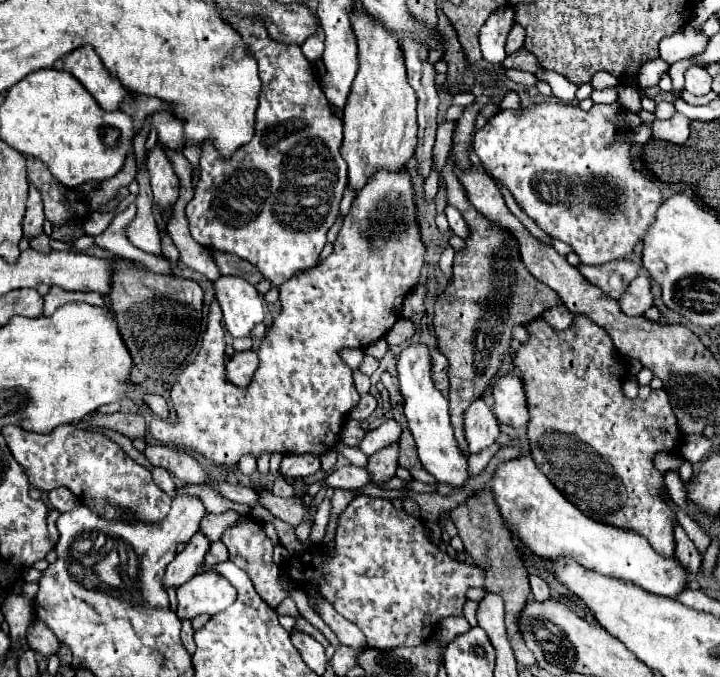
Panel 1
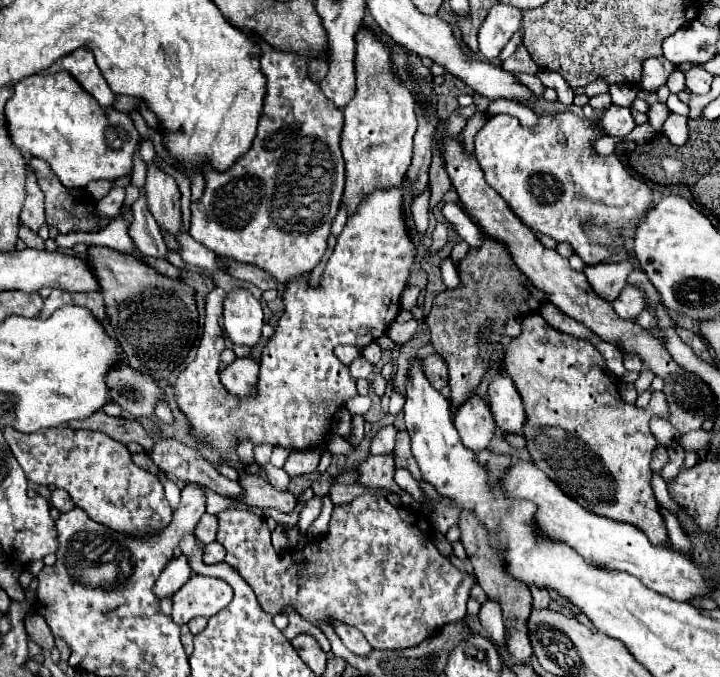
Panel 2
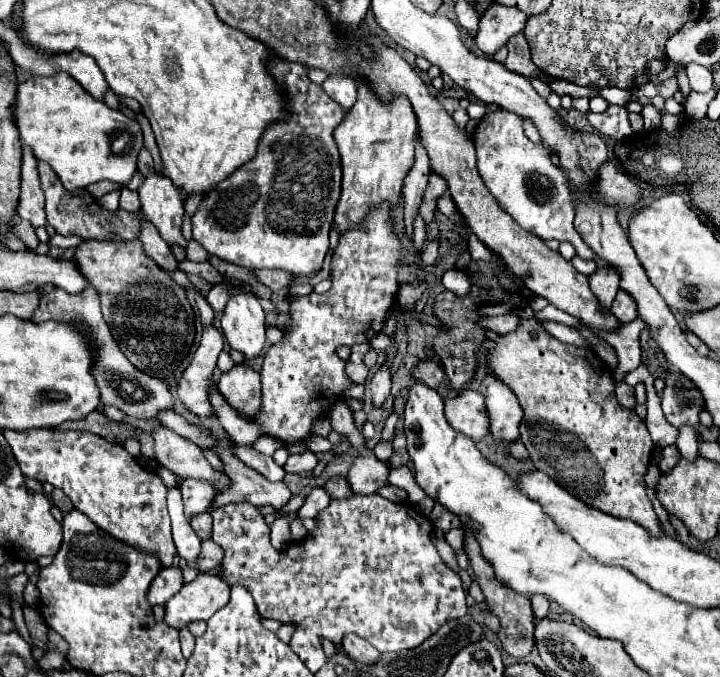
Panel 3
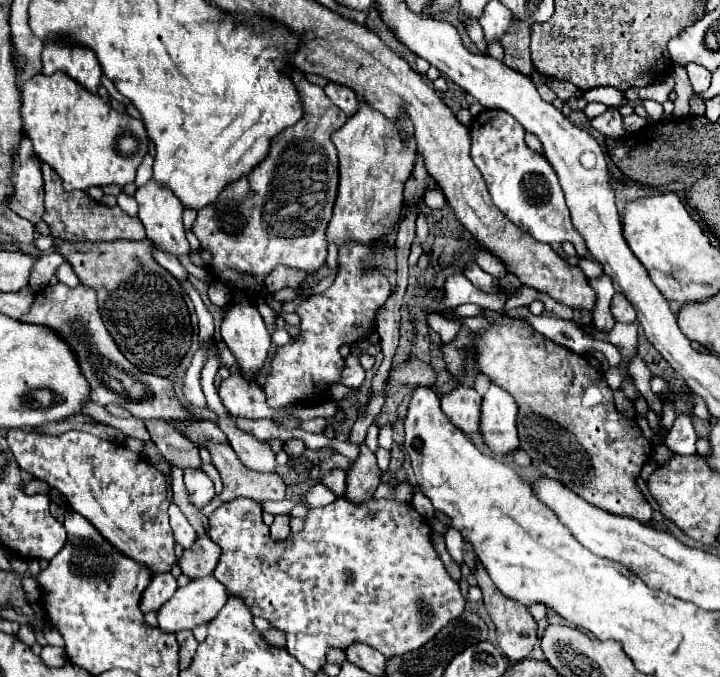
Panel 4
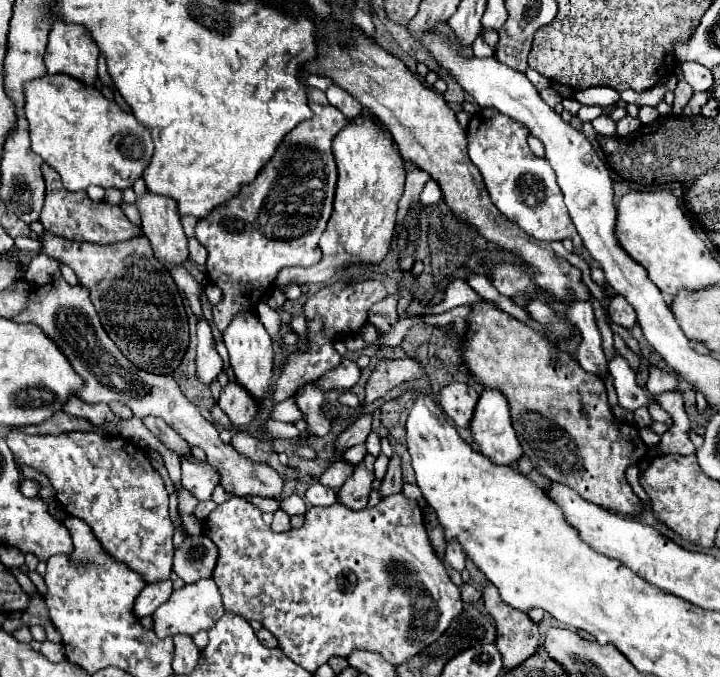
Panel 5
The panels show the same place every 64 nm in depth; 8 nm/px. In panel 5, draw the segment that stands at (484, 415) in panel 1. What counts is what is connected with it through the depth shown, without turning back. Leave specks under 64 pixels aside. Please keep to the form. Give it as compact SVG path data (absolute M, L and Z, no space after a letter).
M450 384L440 390L438 404L442 406L444 414L452 418L458 428L470 428L472 410L476 410L478 392L468 384Z

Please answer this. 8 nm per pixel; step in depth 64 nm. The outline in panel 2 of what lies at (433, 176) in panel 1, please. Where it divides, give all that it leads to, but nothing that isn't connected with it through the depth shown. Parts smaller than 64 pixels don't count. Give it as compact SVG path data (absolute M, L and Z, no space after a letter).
M428 184L422 193L416 197L410 209L411 218L416 225L416 232L421 236L423 236L428 229L429 198L430 187Z

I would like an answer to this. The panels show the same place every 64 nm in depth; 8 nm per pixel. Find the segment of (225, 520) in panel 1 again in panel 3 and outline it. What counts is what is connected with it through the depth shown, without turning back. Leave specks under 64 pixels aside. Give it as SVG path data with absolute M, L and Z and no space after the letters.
M208 512L198 514L198 516L192 520L192 528L194 528L194 532L198 534L200 540L212 538L212 516L210 516Z

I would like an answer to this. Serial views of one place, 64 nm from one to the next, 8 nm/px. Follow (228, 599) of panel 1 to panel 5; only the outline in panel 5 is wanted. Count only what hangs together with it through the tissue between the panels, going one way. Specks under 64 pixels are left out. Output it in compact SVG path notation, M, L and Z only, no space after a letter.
M202 578L194 584L186 584L180 590L174 590L172 596L152 614L154 632L160 638L174 636L174 634L196 634L200 630L210 630L222 614L224 614L224 606L216 582L212 578Z

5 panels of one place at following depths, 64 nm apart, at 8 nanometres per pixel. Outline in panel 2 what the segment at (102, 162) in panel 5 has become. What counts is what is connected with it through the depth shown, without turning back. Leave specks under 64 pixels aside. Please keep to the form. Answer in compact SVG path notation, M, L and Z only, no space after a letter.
M66 70L36 74L14 84L14 94L4 108L12 144L50 164L66 188L84 188L90 180L116 180L132 172L132 154L138 130L130 116L114 108L102 108Z

